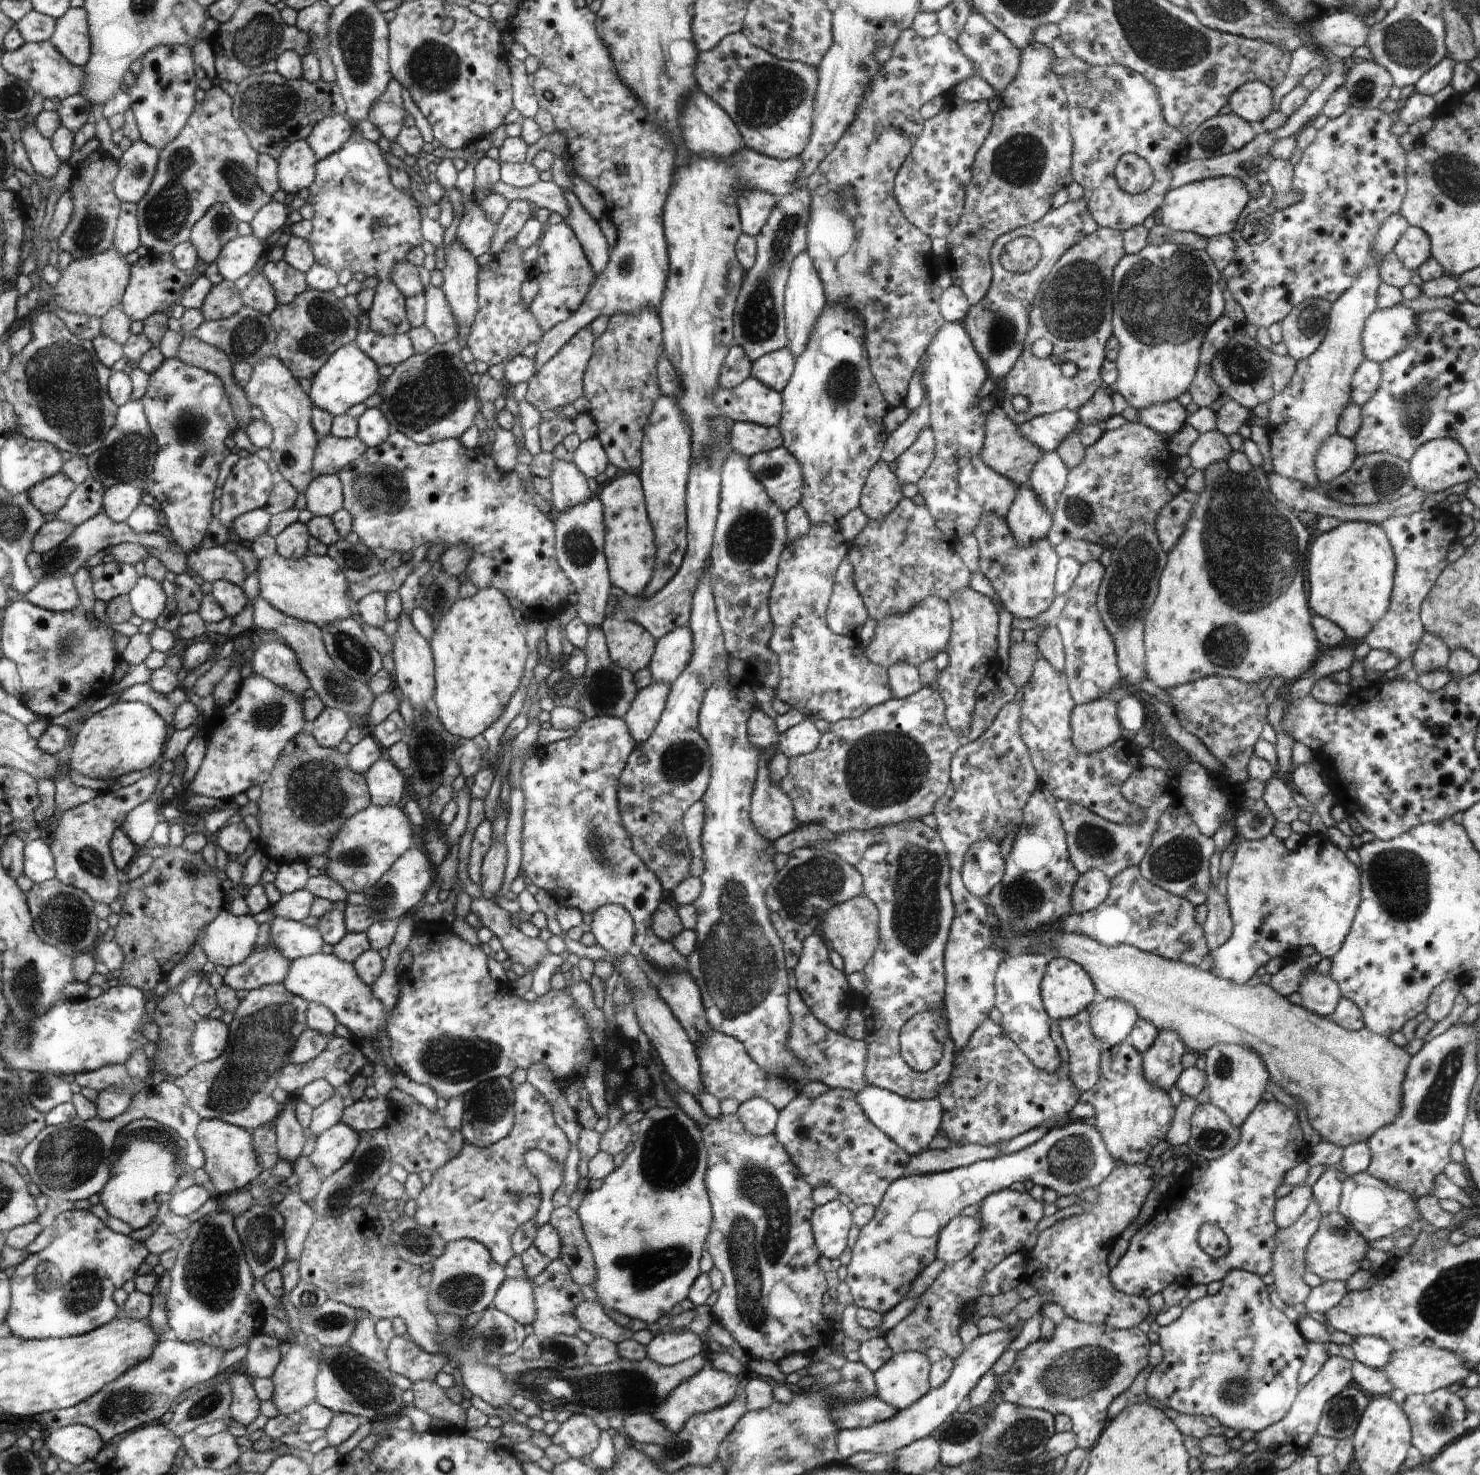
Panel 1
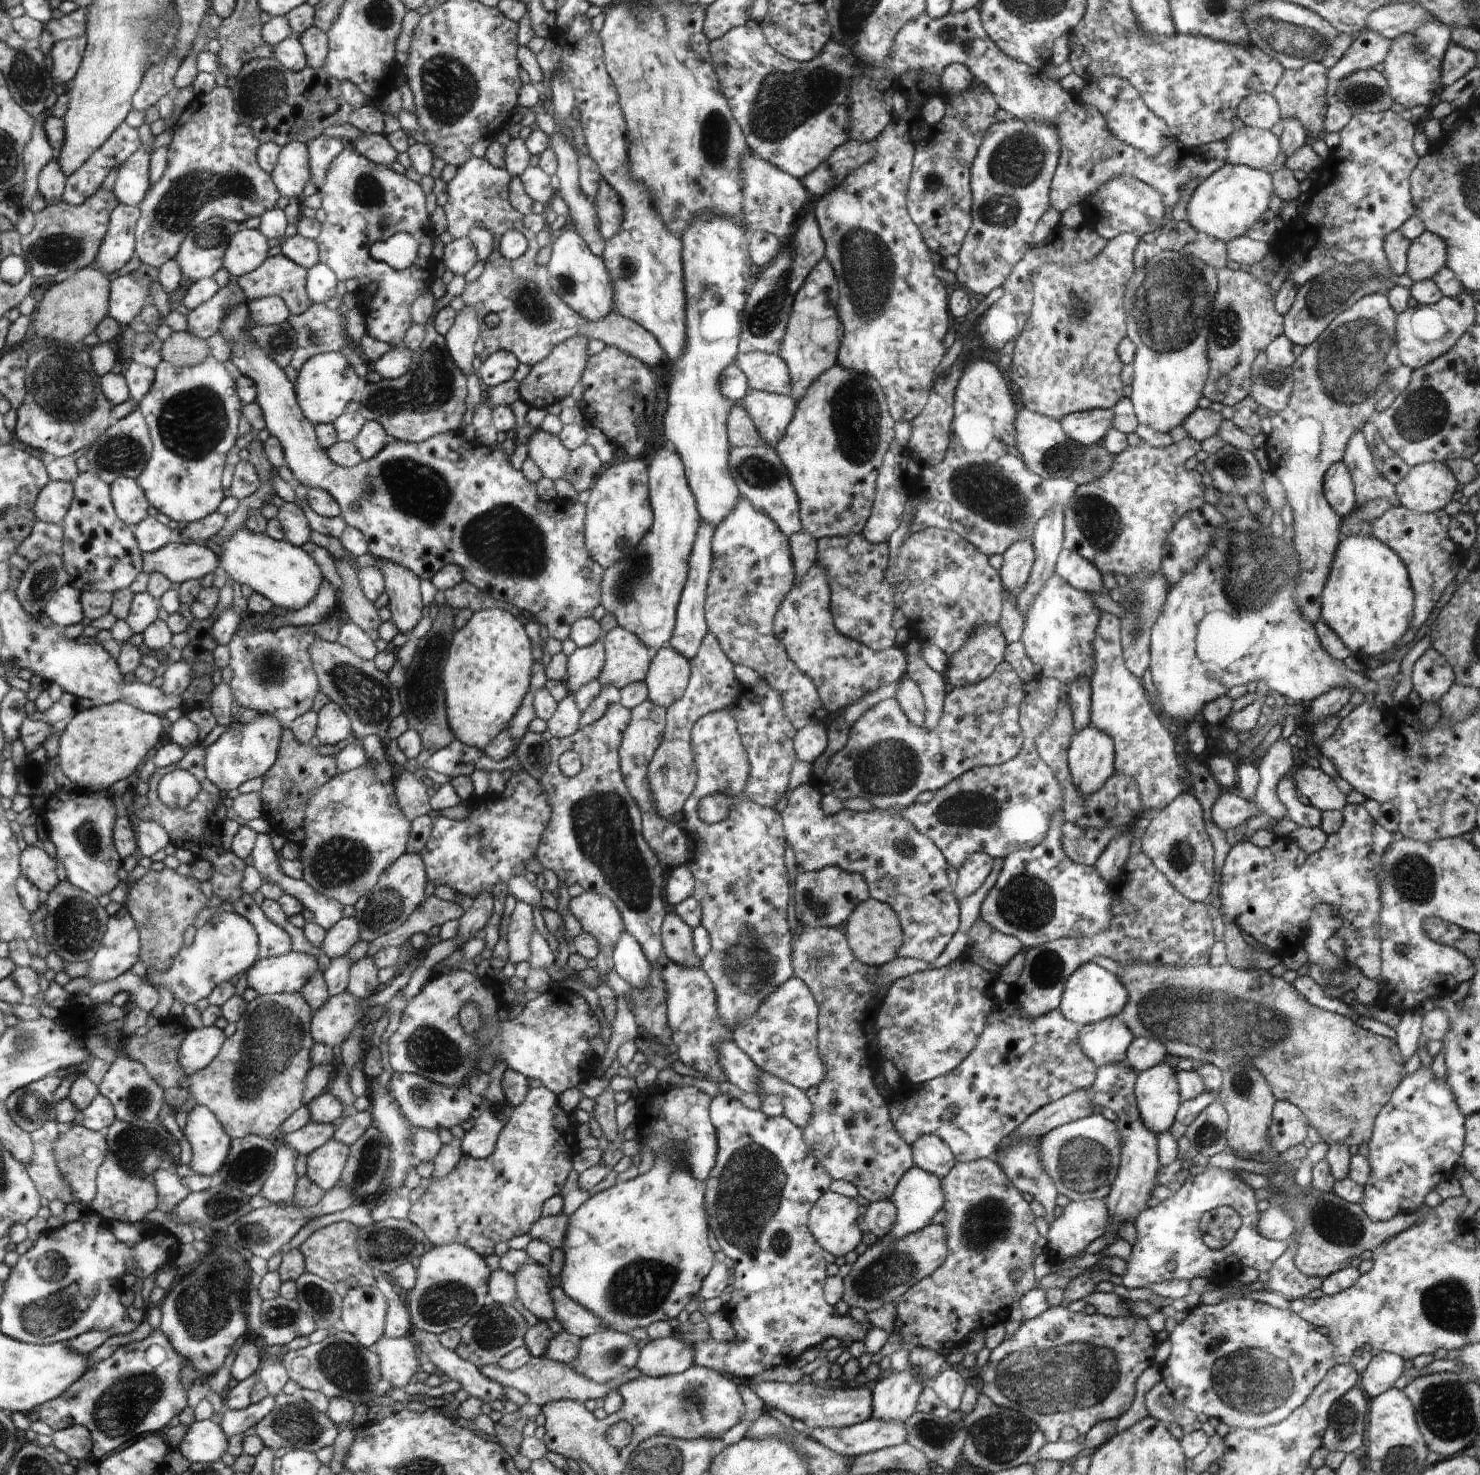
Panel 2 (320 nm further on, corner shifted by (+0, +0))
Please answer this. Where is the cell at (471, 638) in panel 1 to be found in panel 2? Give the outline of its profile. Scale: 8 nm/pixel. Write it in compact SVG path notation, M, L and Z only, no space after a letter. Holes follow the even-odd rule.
M496 607L474 612L468 624L453 634L443 671L448 725L455 739L467 746L483 750L490 740L508 729L510 720L516 715L528 692L532 666L534 666L534 658L530 650L530 640L524 632L524 626L517 618L514 618L510 612Z

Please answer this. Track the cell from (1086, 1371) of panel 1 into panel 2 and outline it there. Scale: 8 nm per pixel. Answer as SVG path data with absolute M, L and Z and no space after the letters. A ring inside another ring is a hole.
M1063 1304L1060 1306L1051 1306L1043 1314L1036 1316L1036 1318L1028 1321L1023 1321L1020 1328L1014 1332L1010 1337L1006 1337L1005 1340L991 1351L988 1364L981 1368L980 1378L984 1383L983 1394L992 1400L997 1406L1002 1406L1015 1412L1024 1414L1027 1418L1030 1418L1033 1422L1036 1422L1044 1434L1044 1438L1048 1442L1055 1442L1059 1440L1059 1435L1066 1425L1071 1425L1080 1435L1086 1435L1096 1424L1100 1422L1108 1422L1108 1420L1118 1420L1120 1416L1123 1416L1130 1410L1130 1406L1135 1398L1135 1385L1138 1381L1138 1376L1148 1368L1155 1364L1155 1351L1158 1347L1159 1340L1157 1339L1157 1333L1150 1328L1150 1324L1146 1322L1145 1318L1140 1318L1134 1315L1129 1309L1126 1312L1126 1316L1103 1316L1102 1314L1086 1314L1083 1312L1070 1312L1067 1306Z

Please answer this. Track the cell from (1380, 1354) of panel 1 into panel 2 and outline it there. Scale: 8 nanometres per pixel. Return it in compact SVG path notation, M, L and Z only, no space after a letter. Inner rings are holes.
M1379 1352L1372 1356L1370 1364L1361 1373L1362 1388L1370 1400L1394 1387L1395 1382L1405 1373L1406 1363L1398 1354Z

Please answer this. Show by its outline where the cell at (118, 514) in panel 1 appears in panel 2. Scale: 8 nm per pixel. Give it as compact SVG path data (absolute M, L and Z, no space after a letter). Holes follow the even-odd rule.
M120 477L112 485L111 501L114 502L116 516L132 528L147 518L148 500L142 488L132 478Z

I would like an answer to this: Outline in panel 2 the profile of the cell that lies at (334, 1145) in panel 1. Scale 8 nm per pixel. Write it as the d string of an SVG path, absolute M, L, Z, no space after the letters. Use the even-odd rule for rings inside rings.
M331 1139L323 1147L313 1151L307 1157L305 1178L312 1180L322 1190L331 1191L340 1180L350 1155L350 1147L344 1142Z

